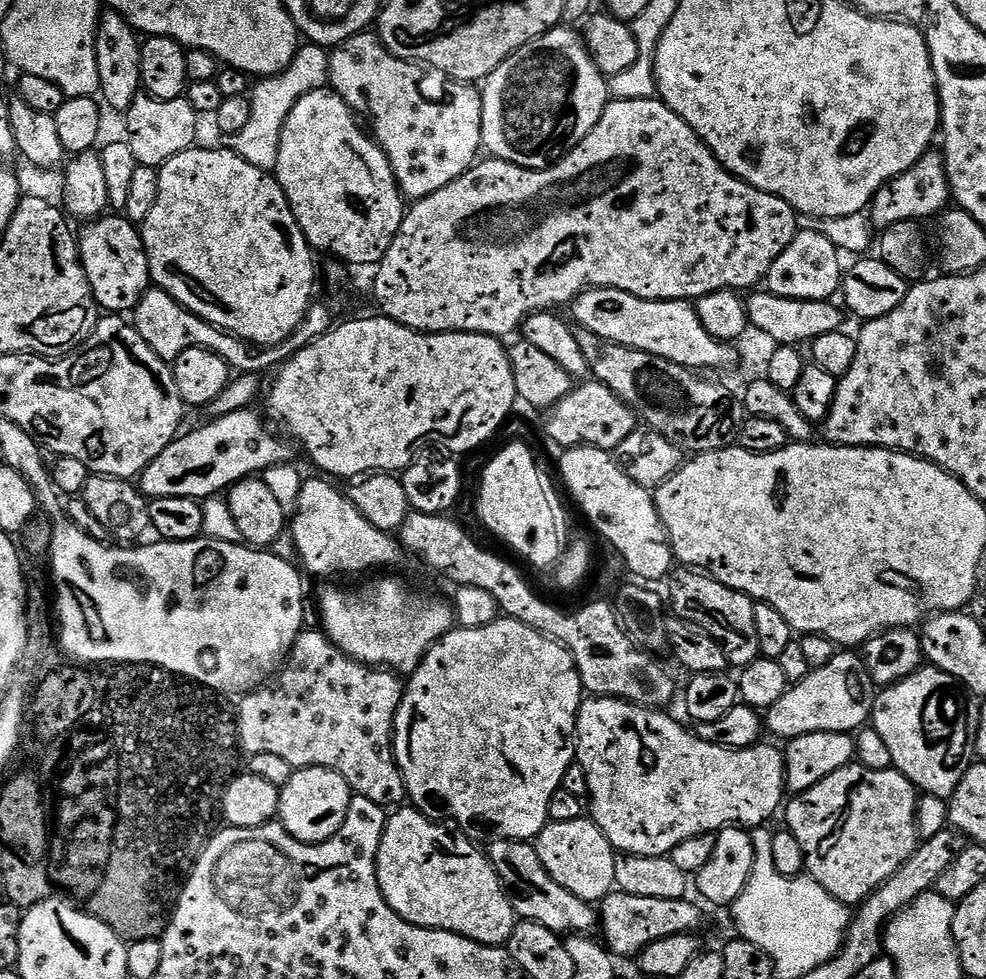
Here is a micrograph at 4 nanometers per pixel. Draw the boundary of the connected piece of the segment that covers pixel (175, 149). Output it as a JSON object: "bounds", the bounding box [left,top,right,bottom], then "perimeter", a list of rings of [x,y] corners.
{"bounds":[126,94,198,170],"perimeter":[[[141,94],[134,98],[126,113],[128,119],[128,133],[126,139],[130,150],[134,150],[137,165],[159,170],[170,158],[182,154],[187,148],[193,147],[196,140],[196,120],[198,114],[194,106],[184,96],[173,100],[154,98]]]}

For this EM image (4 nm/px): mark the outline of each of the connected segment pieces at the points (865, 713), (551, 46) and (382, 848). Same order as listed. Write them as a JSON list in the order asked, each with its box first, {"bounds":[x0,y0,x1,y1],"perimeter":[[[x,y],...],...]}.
[{"bounds":[766,650,877,742],"perimeter":[[[840,650],[826,666],[809,670],[806,678],[795,681],[774,706],[766,709],[766,728],[776,736],[781,736],[784,742],[814,734],[815,732],[846,732],[855,733],[865,727],[872,718],[872,701],[876,699],[877,685],[872,683],[868,667],[864,664],[864,657],[856,650]]]},{"bounds":[482,26,610,168],"perimeter":[[[557,26],[552,28],[546,34],[542,34],[538,38],[534,38],[526,46],[522,46],[513,56],[507,56],[504,61],[498,65],[495,70],[489,74],[488,79],[482,84],[482,138],[484,139],[483,147],[486,149],[489,157],[505,160],[511,164],[517,164],[523,168],[546,168],[561,160],[563,156],[567,156],[577,144],[582,142],[582,138],[586,138],[586,134],[590,134],[590,130],[594,130],[594,126],[598,122],[598,118],[602,118],[604,107],[609,104],[610,97],[608,94],[608,80],[598,70],[595,60],[592,59],[588,48],[584,44],[583,35],[579,31],[576,32],[572,28],[564,28],[565,26]]]},{"bounds":[376,806,518,945],"perimeter":[[[411,806],[397,807],[387,817],[376,855],[376,877],[384,901],[403,920],[419,928],[453,932],[479,944],[507,945],[518,923],[516,911],[512,909],[513,897],[506,891],[487,855],[481,849],[479,852],[466,837],[455,836],[444,828],[447,827],[443,823],[428,819]]]}]

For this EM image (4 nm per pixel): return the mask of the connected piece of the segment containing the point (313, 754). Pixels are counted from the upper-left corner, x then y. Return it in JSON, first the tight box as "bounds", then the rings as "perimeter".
{"bounds":[234,631,408,810],"perimeter":[[[301,631],[275,679],[255,692],[247,693],[239,701],[240,709],[237,707],[234,715],[241,749],[248,756],[275,754],[277,758],[290,762],[294,770],[329,768],[352,787],[355,795],[370,798],[370,802],[385,810],[403,805],[408,800],[408,791],[396,761],[392,737],[396,730],[396,715],[404,697],[405,681],[389,669],[358,663],[338,650],[338,646],[334,646],[332,639],[323,631],[308,631]]]}

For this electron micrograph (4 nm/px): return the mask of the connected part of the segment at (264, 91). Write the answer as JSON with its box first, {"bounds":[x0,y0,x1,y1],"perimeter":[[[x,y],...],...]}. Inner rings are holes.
{"bounds":[227,43,330,170],"perimeter":[[[305,43],[296,49],[296,56],[286,70],[273,76],[257,79],[250,88],[250,118],[243,130],[227,137],[227,147],[238,153],[250,166],[265,170],[275,169],[278,162],[278,146],[282,142],[282,126],[290,118],[290,110],[307,92],[313,92],[328,84],[330,70],[330,52],[323,44]]]}

